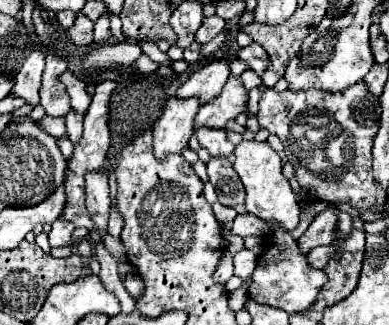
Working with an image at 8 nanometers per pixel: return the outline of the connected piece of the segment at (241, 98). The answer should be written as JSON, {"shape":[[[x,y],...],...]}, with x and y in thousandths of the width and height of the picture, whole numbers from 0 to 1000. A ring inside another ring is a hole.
{"shape":[[[589,237],[568,292],[517,323],[501,391],[527,385],[548,397],[573,397],[589,366],[604,366],[614,348],[630,348],[635,311],[640,311],[640,280],[625,268],[620,237]]]}

